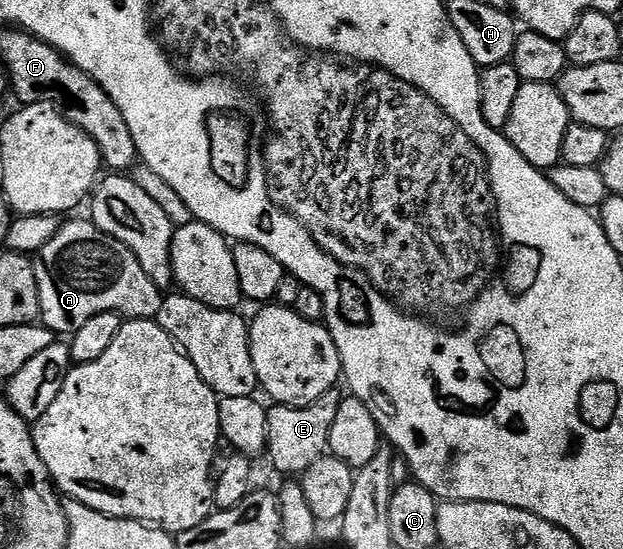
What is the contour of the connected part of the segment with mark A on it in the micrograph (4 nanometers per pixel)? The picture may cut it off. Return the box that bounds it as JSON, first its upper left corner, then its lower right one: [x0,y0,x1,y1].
[34,221,164,335]

